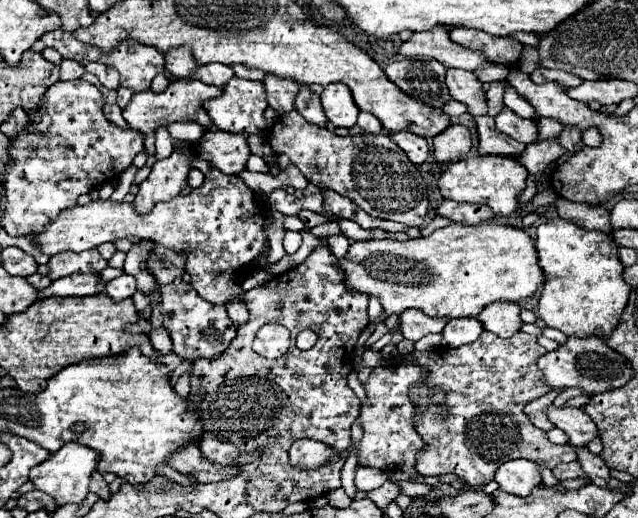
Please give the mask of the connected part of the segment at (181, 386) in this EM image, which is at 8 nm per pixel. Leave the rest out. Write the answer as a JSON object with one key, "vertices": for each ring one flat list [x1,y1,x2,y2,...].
{"vertices":[[189,368,184,372,179,380,177,381,174,390,181,397,187,397,190,391,190,376,192,373,192,368]]}

